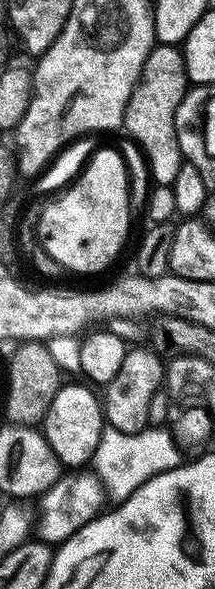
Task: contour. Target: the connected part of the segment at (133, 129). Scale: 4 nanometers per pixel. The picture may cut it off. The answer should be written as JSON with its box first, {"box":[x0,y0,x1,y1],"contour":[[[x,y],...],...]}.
{"box":[123,45,190,186],"contour":[[[157,45],[146,56],[140,78],[124,109],[123,133],[128,133],[140,145],[152,182],[157,186],[171,186],[182,161],[178,136],[176,135],[176,113],[178,104],[188,95],[190,83],[188,69],[184,63],[184,52],[180,46]]]}

